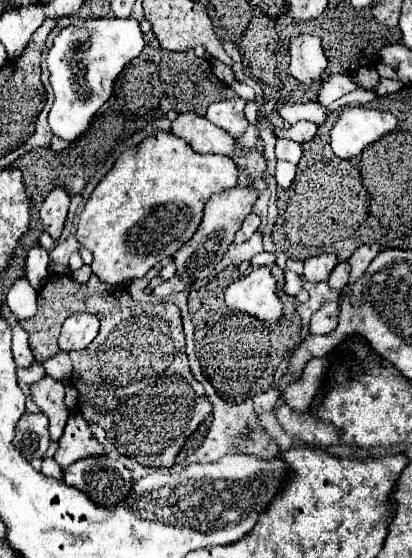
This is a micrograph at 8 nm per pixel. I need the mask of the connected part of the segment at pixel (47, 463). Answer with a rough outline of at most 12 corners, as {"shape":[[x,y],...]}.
{"shape":[[43,458],[41,472],[45,476],[63,478],[53,458]]}

